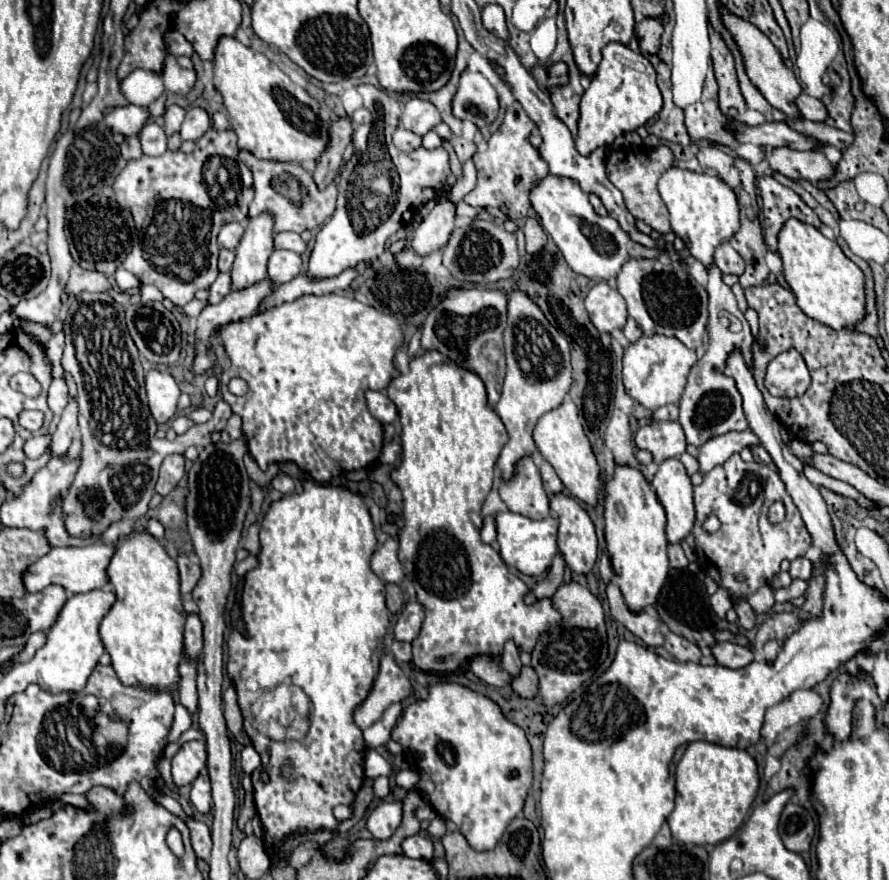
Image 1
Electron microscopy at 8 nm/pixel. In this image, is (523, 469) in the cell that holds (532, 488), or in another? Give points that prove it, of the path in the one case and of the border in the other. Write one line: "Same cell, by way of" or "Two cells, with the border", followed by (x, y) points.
Same cell, by way of (534, 479)

